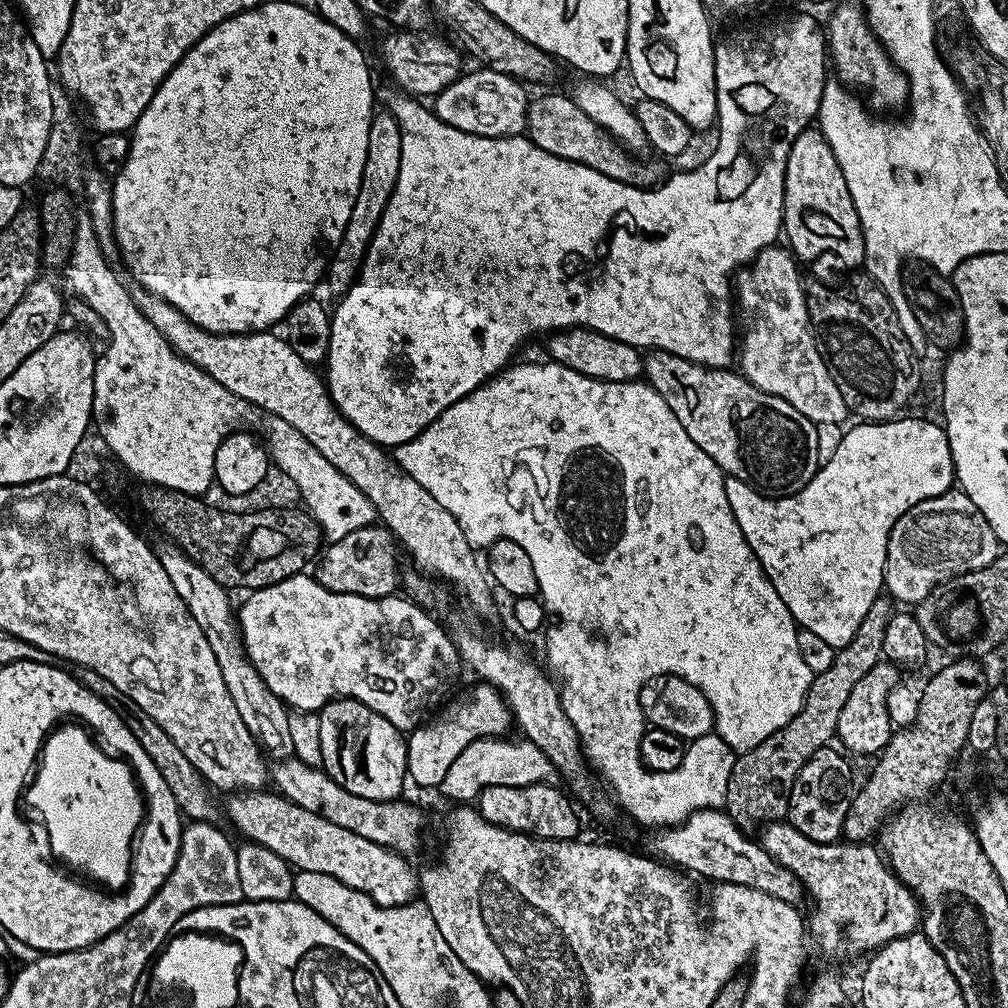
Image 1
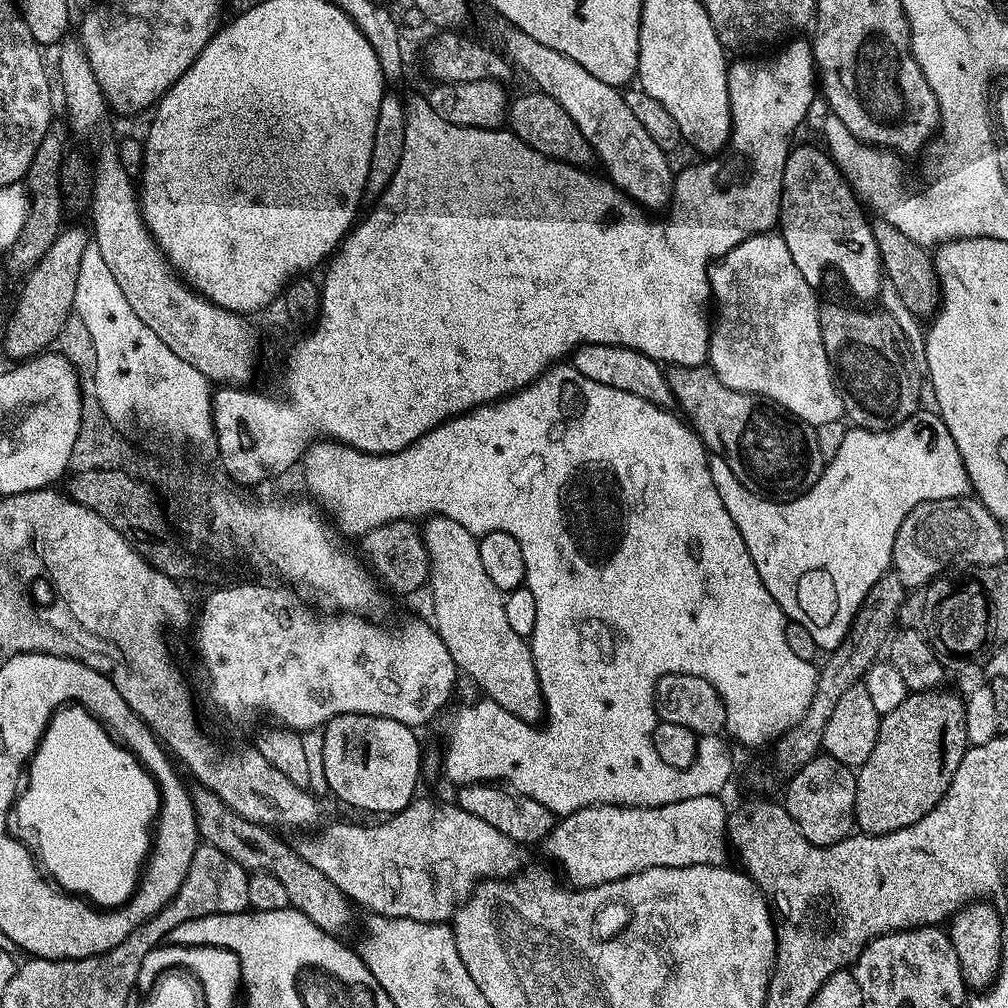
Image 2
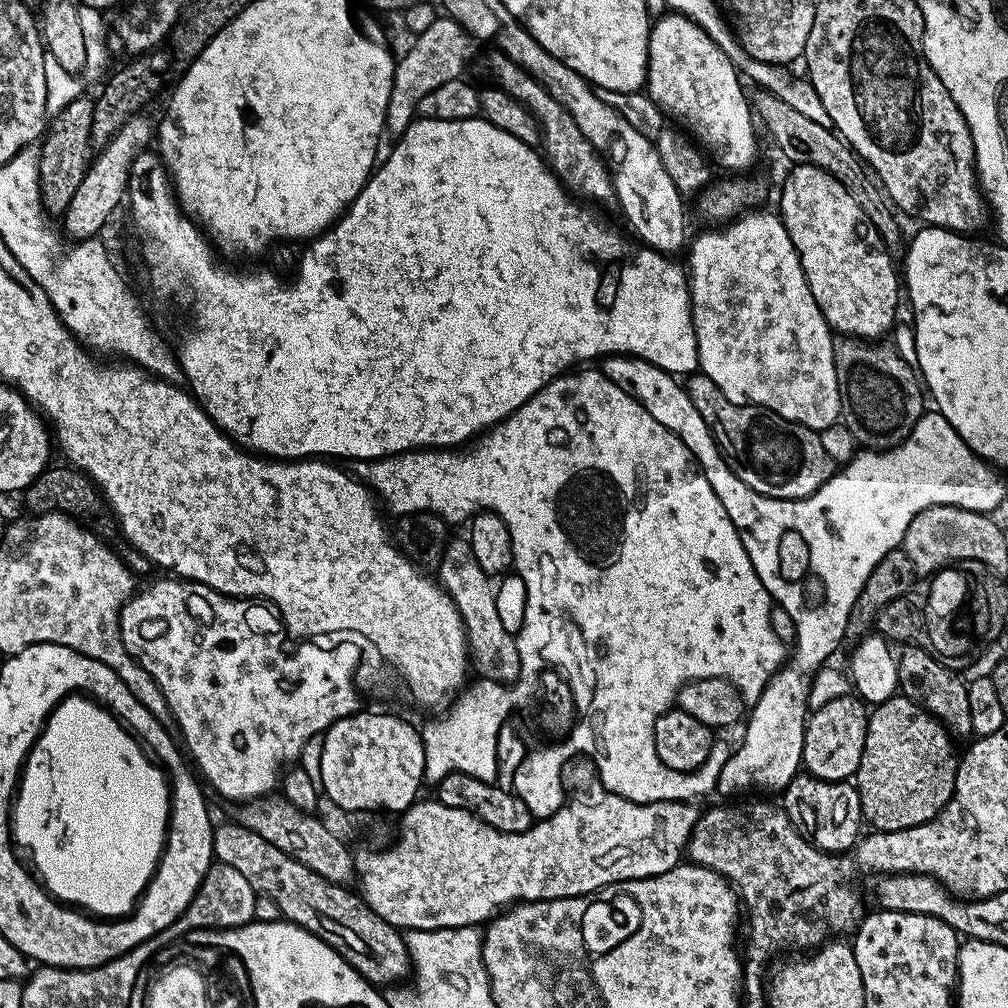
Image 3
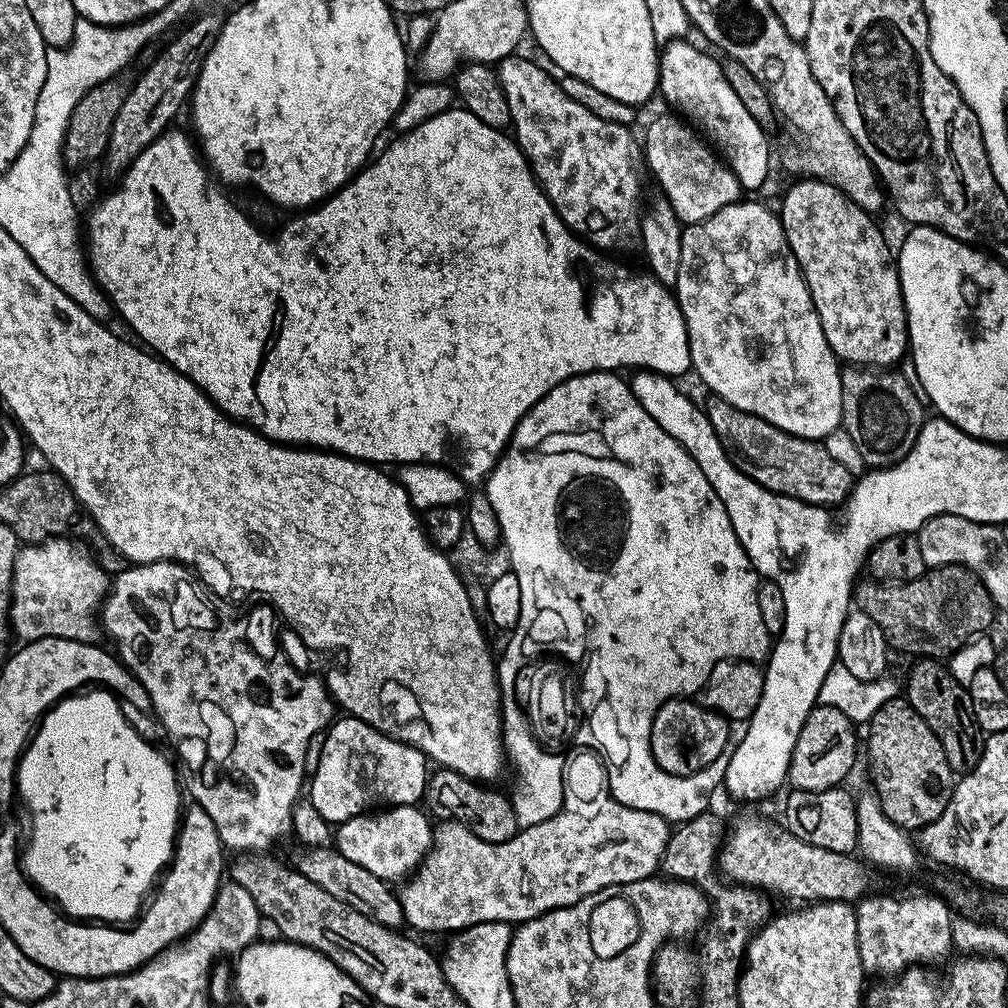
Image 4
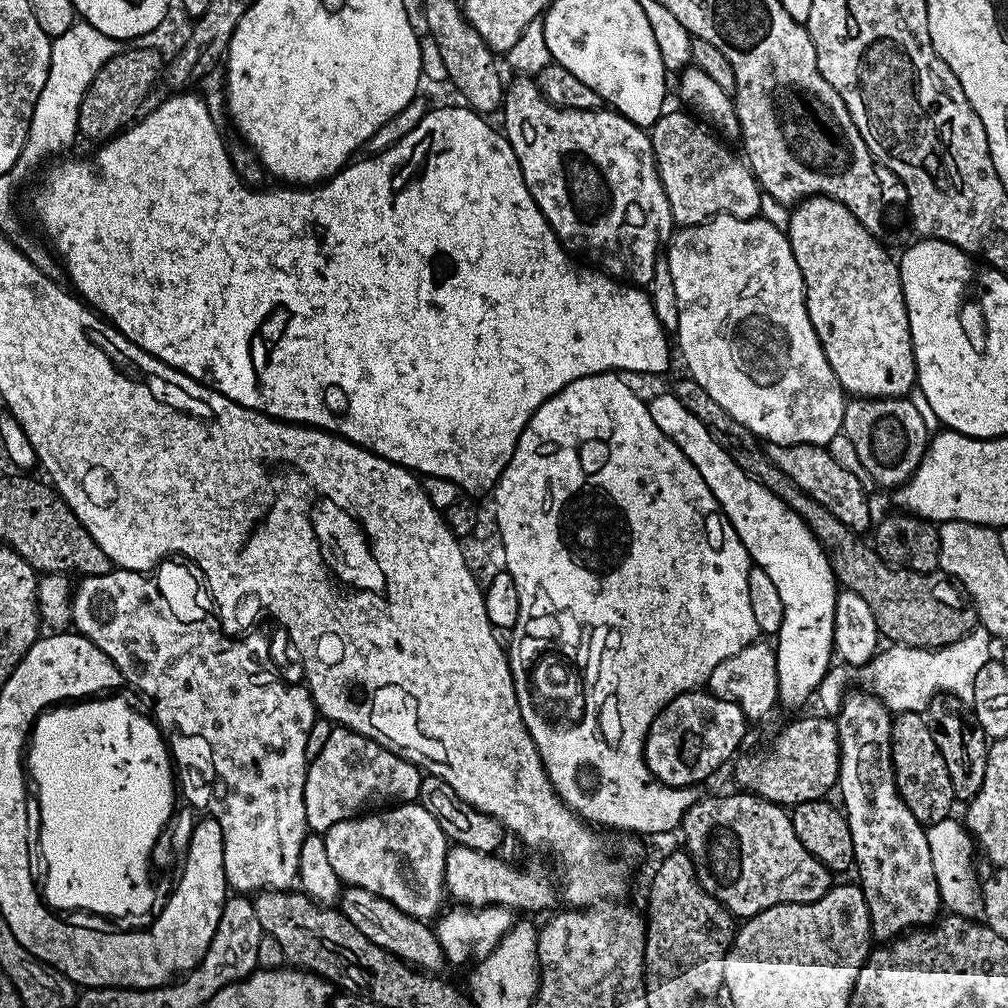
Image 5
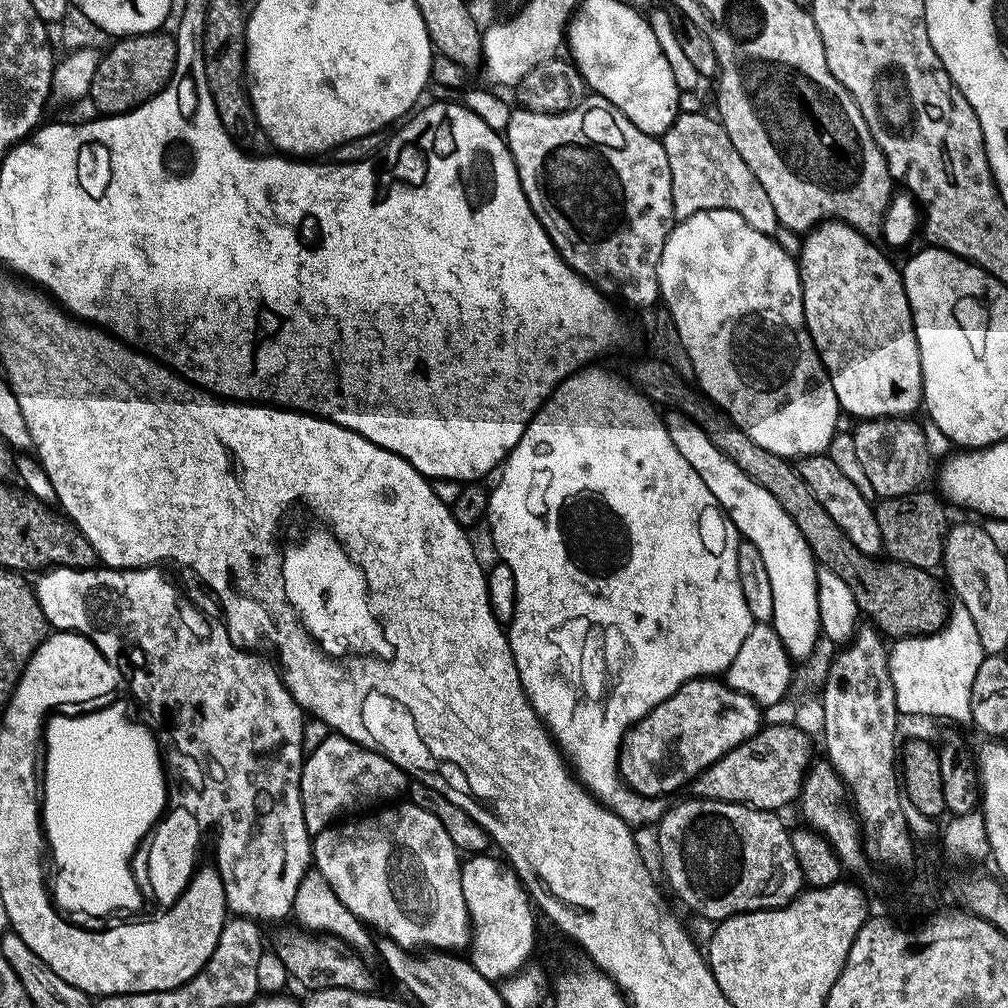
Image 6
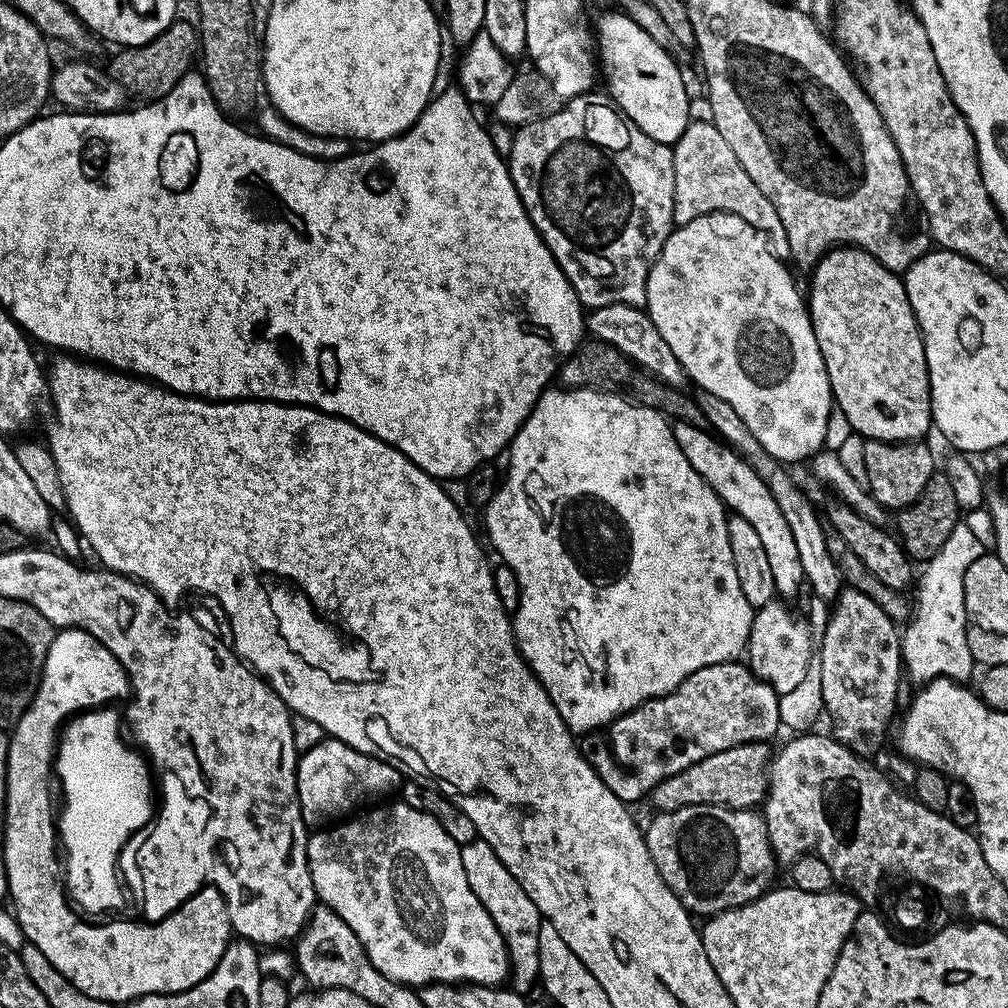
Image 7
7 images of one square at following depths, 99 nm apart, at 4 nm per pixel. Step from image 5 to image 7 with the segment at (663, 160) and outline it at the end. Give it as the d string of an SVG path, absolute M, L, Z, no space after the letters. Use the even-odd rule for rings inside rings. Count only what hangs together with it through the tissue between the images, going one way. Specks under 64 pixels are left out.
M693 119L671 149L674 158L673 225L685 224L711 212L729 212L750 222L750 226L759 232L765 232L777 253L787 253L786 230L782 226L782 218L778 218L778 210L774 210L774 202L770 202L770 198L754 186L754 178L746 174L742 162L738 162L734 150L730 150L726 138L722 138L722 133L711 119Z

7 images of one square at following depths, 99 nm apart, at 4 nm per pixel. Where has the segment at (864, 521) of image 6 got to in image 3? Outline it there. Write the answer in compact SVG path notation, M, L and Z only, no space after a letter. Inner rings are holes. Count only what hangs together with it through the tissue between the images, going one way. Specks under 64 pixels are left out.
M703 374L687 377L686 387L690 402L702 414L702 422L712 431L720 451L728 460L728 465L752 490L766 497L779 500L804 500L813 496L834 471L830 454L822 447L819 431L807 428L793 420L782 418L768 408L756 404L735 404L710 382Z

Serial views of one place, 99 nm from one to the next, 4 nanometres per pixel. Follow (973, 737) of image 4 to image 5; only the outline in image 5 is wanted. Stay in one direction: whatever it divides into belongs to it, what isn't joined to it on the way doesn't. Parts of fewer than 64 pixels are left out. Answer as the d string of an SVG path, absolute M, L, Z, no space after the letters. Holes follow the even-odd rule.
M940 693L932 699L925 708L924 717L927 729L933 735L934 744L946 765L946 772L950 777L951 788L956 800L967 802L976 796L985 781L986 758L988 757L988 737L979 728L970 728L966 722L966 708L956 696Z

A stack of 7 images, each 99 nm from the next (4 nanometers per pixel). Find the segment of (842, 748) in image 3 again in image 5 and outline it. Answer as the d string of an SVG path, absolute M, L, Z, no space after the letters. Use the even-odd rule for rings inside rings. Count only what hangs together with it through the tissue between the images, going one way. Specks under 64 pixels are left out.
M804 716L801 720L792 720L761 756L743 756L735 761L736 780L740 783L737 785L772 804L795 806L825 799L840 778L838 730L835 719L829 717L827 720L824 716Z

